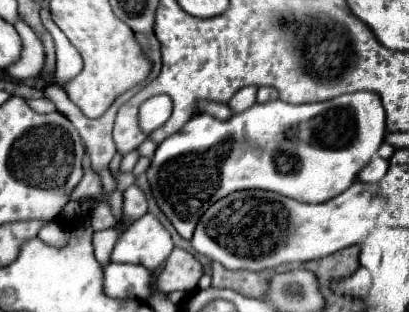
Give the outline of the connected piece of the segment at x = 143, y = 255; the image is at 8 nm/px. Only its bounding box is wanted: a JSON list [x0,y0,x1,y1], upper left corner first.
[111,213,173,271]

